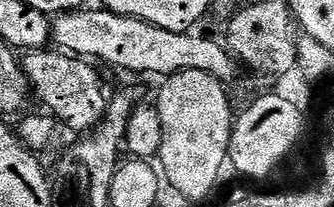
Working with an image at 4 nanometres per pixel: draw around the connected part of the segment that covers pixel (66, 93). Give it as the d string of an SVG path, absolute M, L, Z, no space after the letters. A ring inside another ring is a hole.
M59 49L51 50L28 51L22 56L21 66L34 94L35 91L39 94L40 101L47 106L44 108L66 130L68 127L71 131L79 131L78 133L92 131L101 121L101 117L105 117L109 98L108 92L103 92L103 79L98 71L100 68L92 65L86 58L76 57Z

